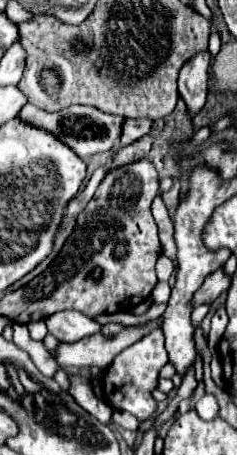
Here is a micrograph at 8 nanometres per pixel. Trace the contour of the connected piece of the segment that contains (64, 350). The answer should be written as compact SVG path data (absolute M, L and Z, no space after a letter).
M161 319L149 321L145 325L131 325L121 329L117 335L89 335L85 339L79 339L75 343L59 343L55 351L51 351L53 359L59 367L89 367L95 365L99 369L105 369L113 357L123 351L125 347L133 345L141 337L145 337L149 331L161 329Z

